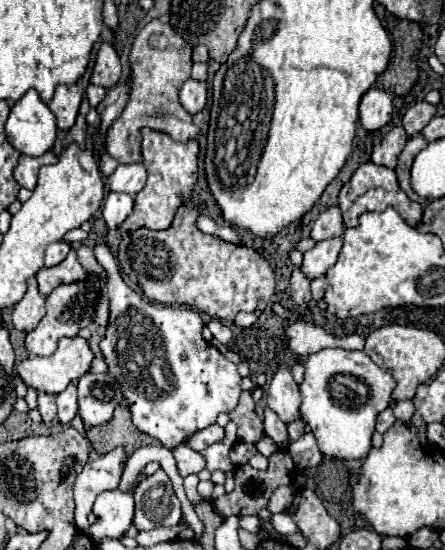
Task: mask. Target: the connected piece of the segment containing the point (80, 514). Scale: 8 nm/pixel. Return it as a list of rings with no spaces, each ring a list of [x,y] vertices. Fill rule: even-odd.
[[[115,448],[97,460],[85,464],[83,472],[75,478],[73,498],[75,498],[75,524],[79,530],[87,530],[87,516],[91,514],[95,498],[111,488],[117,488],[121,482],[121,474],[127,462],[127,454],[123,448]]]

